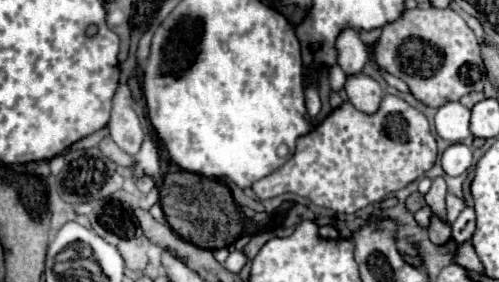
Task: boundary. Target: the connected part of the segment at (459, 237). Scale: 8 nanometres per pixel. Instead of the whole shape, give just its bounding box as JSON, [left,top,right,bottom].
[452,208,476,242]

